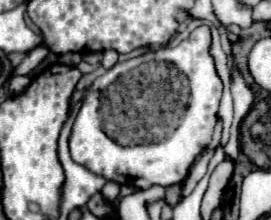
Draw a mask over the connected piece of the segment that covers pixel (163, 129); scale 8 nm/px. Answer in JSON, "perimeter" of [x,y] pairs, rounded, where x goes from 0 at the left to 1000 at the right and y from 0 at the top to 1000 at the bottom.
{"perimeter":[[[745,114],[664,205],[435,286],[325,395],[258,614],[266,723],[325,777],[443,841],[487,841],[494,814],[524,814],[524,859],[672,832],[716,723],[775,659],[804,550],[812,432],[819,368],[797,341],[775,250],[775,132]]]}

